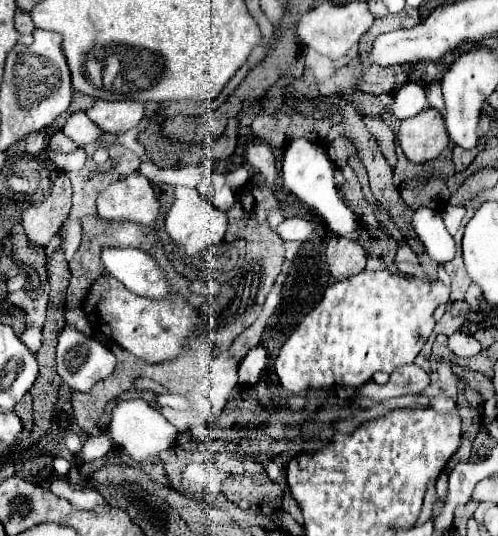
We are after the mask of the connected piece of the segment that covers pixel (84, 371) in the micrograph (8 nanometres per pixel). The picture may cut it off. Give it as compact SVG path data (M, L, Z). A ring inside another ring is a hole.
M65 326L57 344L57 374L75 392L89 392L99 380L105 380L115 370L115 354L93 338Z

